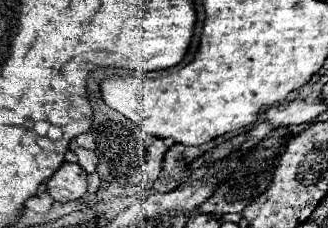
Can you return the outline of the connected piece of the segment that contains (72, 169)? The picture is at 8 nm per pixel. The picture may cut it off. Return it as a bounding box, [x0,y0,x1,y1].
[45,161,87,201]

